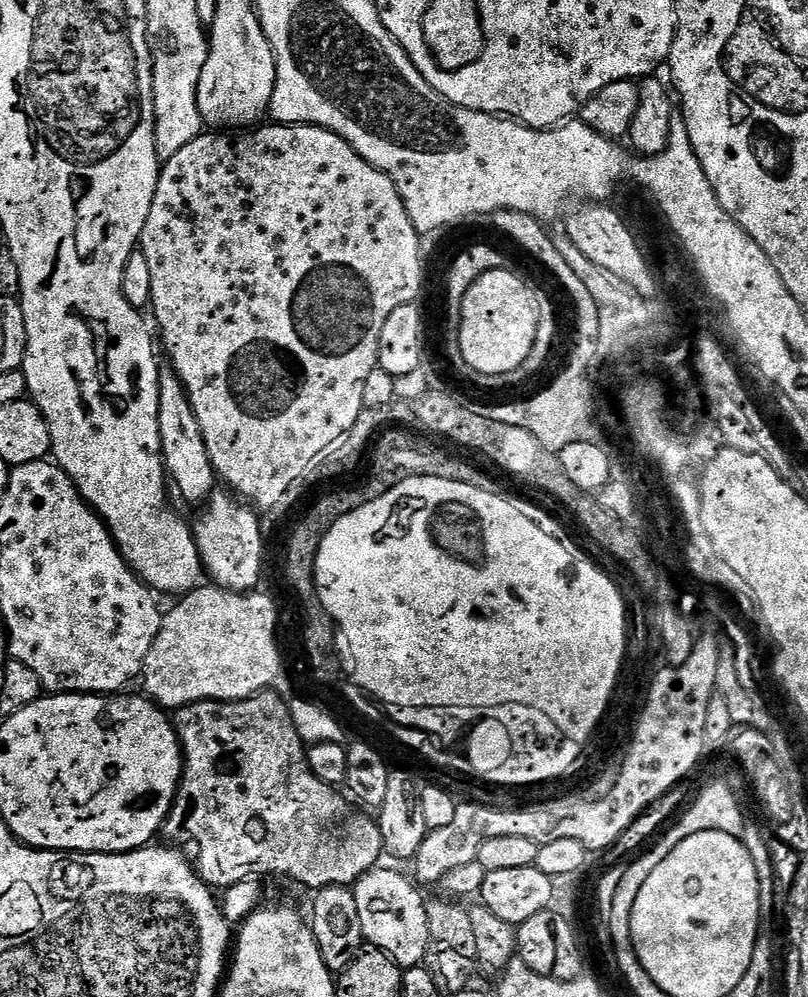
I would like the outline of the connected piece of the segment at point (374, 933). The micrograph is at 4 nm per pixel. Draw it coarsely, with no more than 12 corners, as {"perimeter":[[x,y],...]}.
{"perimeter":[[373,868],[354,886],[364,938],[401,969],[432,940],[421,889]]}

